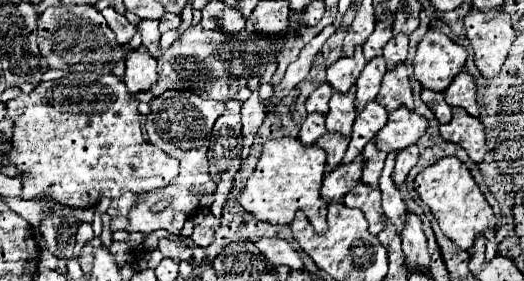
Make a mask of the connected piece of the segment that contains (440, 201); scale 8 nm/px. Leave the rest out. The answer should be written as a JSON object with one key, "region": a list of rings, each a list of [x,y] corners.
{"region":[[[441,158],[439,162],[427,166],[423,172],[417,174],[413,186],[419,192],[421,200],[431,208],[443,234],[451,238],[459,248],[469,250],[477,234],[483,234],[485,238],[495,236],[495,214],[475,178],[471,176],[469,168],[459,162],[459,158]]]}

